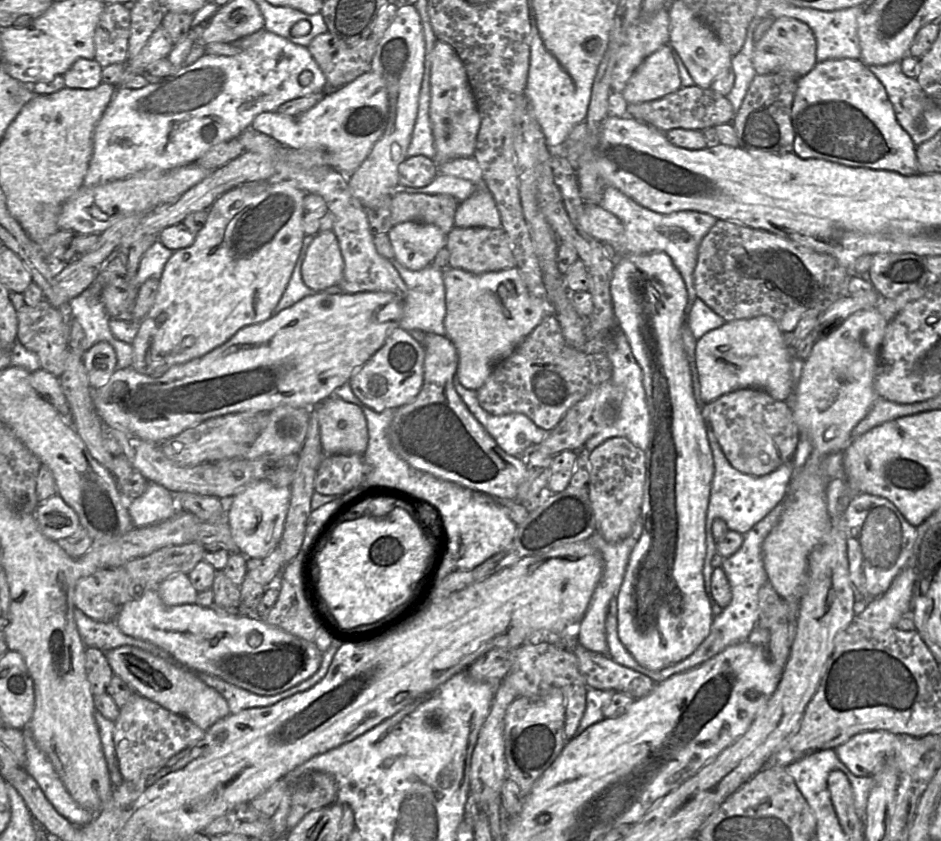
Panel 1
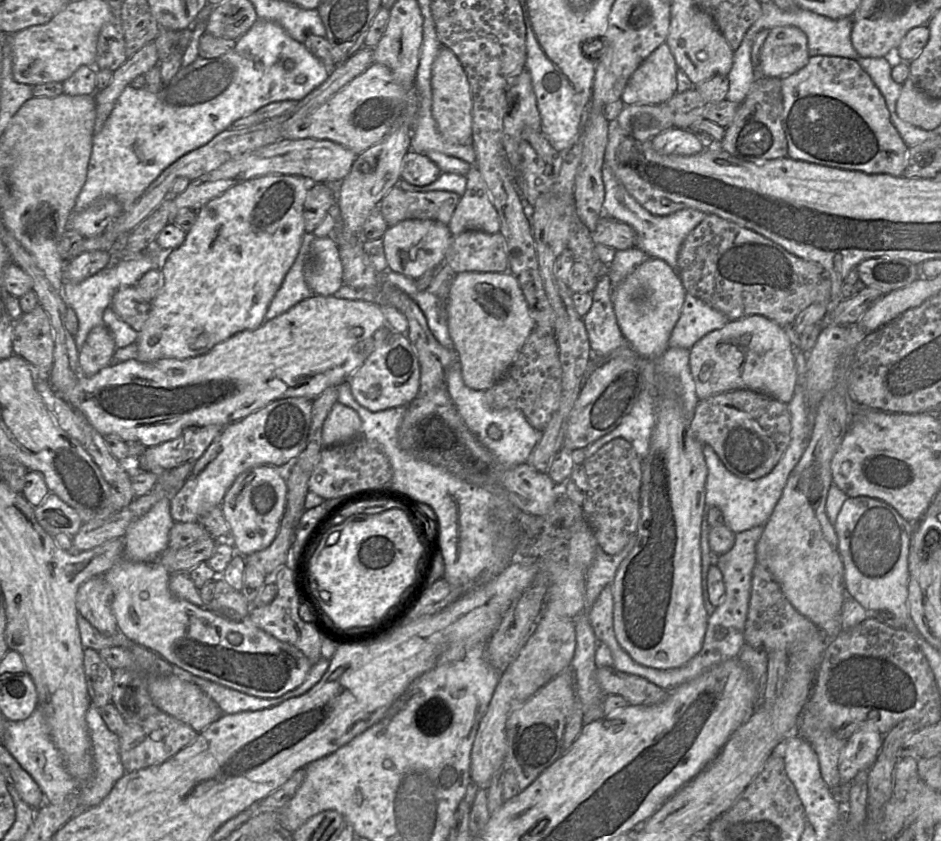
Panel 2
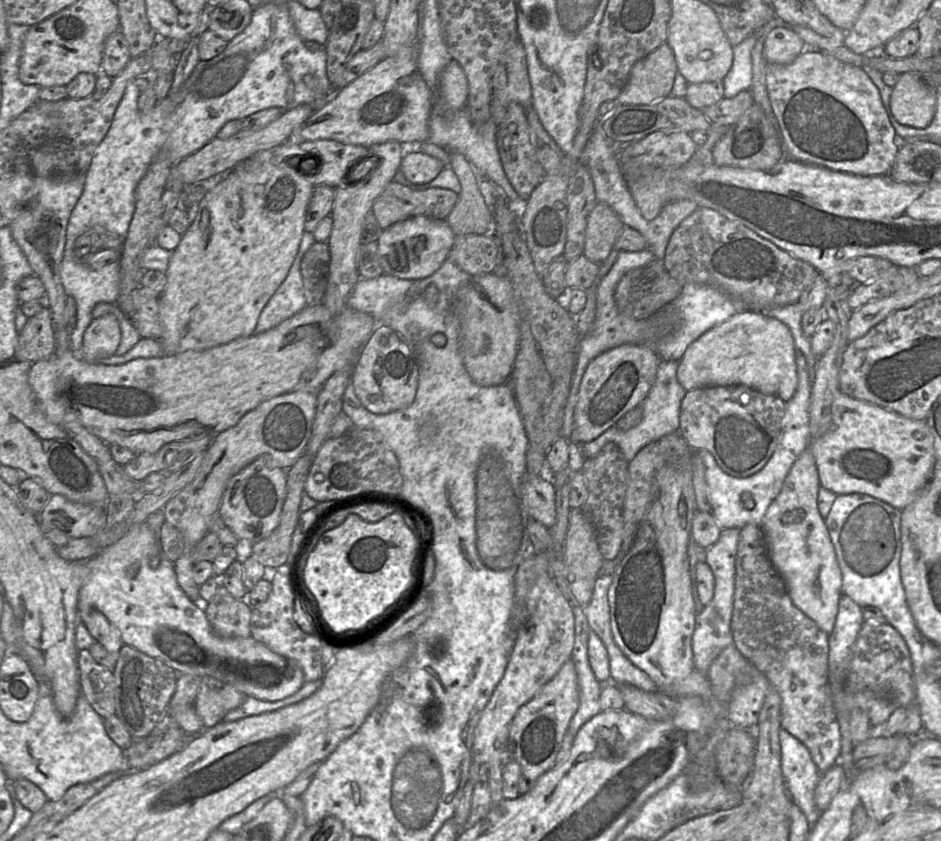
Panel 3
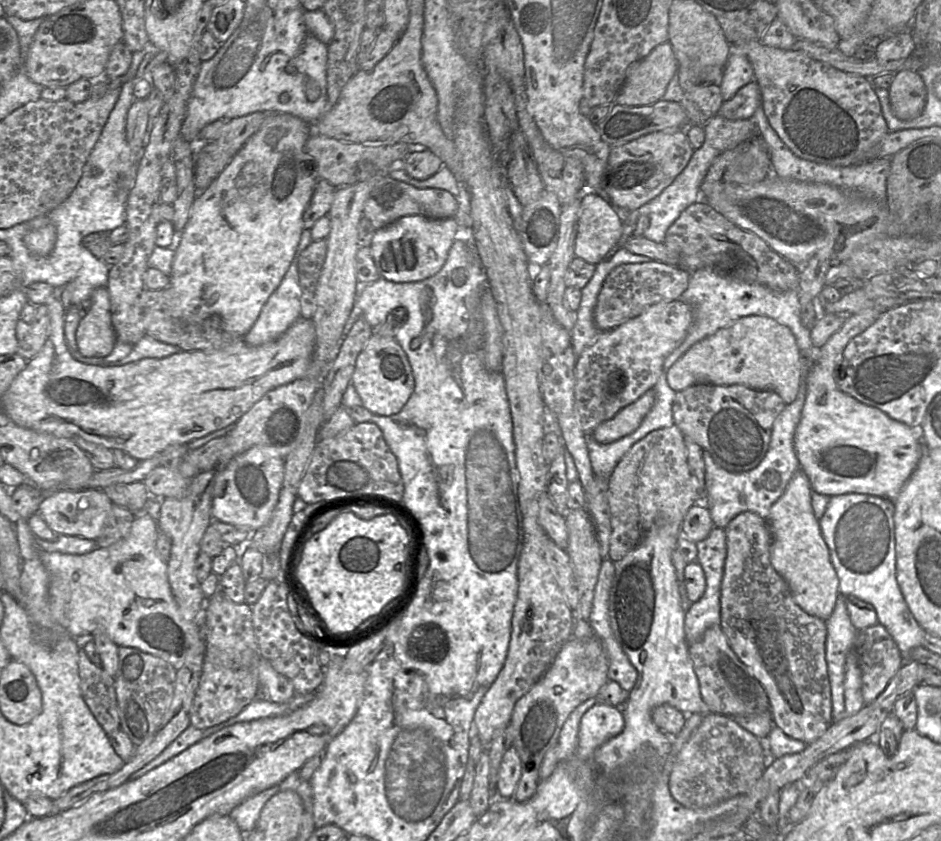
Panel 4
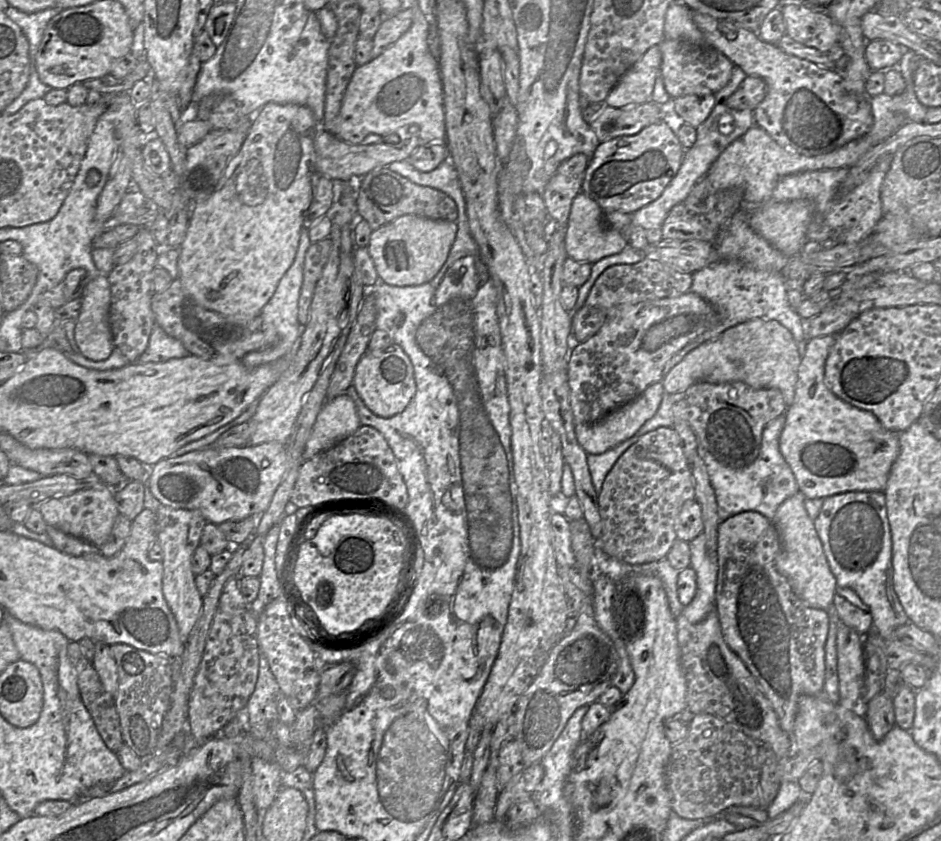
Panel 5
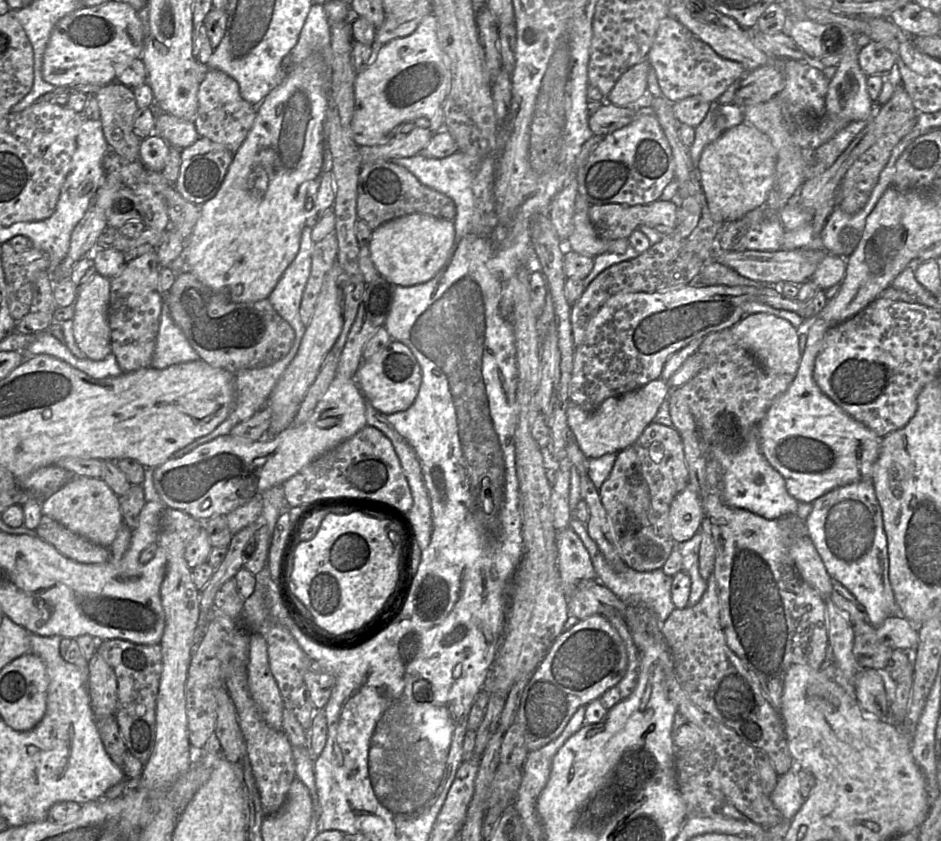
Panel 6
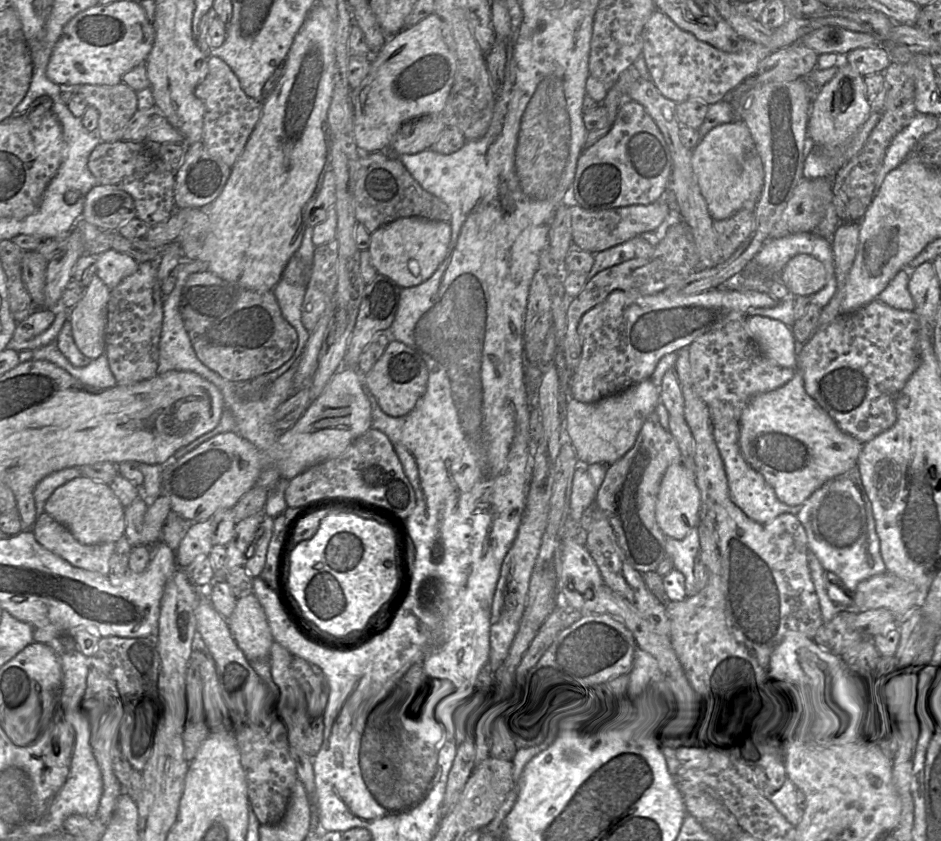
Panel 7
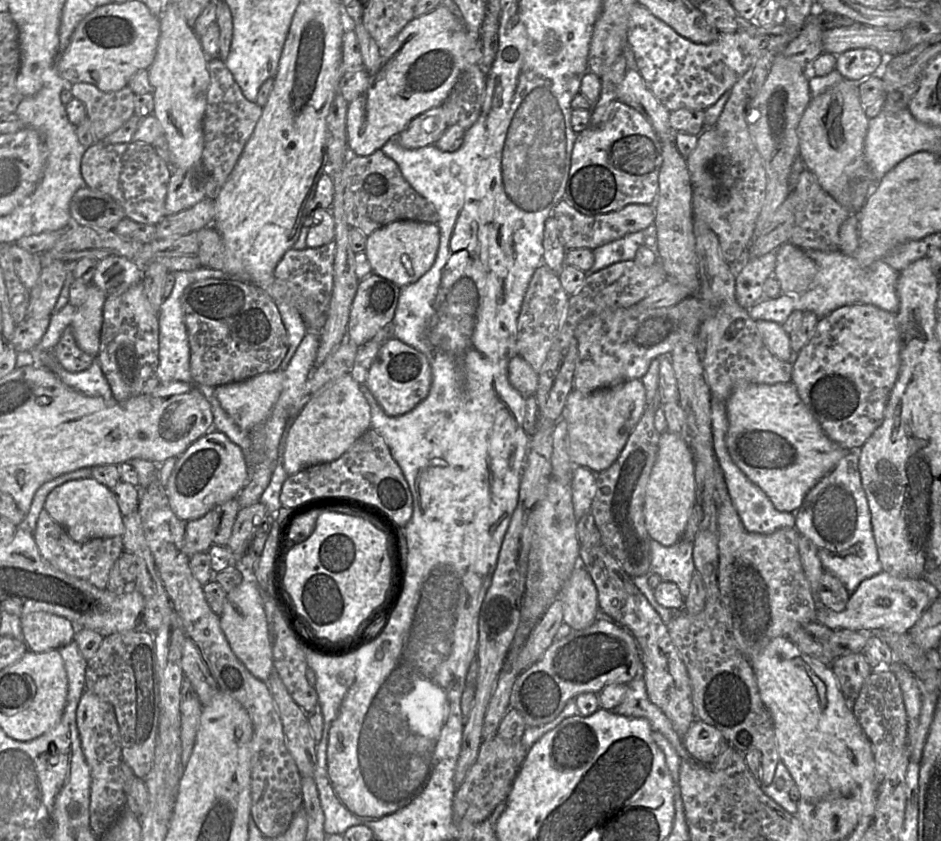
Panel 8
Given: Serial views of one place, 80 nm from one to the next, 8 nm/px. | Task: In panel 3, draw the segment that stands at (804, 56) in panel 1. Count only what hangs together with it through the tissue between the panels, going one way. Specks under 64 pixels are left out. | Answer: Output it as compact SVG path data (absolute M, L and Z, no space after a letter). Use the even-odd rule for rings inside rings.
M776 26L764 37L763 55L767 63L789 64L804 50L801 37L787 26Z

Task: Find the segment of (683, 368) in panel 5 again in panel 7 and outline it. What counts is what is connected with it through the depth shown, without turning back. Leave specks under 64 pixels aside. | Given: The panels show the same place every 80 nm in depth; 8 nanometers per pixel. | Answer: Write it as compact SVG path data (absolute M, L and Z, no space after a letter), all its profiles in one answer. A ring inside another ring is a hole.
M748 316L746 325L750 337L766 357L780 366L796 367L800 349L791 327L763 316Z

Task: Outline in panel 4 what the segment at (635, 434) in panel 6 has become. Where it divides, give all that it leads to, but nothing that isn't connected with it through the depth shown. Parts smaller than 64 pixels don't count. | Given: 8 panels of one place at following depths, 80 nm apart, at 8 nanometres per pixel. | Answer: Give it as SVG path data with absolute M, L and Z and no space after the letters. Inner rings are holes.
M653 388L636 401L621 409L615 416L599 424L589 435L600 443L610 443L635 431L655 403Z

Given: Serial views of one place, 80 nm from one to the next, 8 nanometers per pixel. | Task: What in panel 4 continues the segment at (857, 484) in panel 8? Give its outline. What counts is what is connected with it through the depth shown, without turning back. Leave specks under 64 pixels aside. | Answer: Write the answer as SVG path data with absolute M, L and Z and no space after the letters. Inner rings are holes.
M855 492L834 495L830 497L819 524L839 579L839 593L871 604L876 610L878 623L889 632L904 657L910 649L922 646L925 631L911 614L896 580L894 511L894 502L884 497Z

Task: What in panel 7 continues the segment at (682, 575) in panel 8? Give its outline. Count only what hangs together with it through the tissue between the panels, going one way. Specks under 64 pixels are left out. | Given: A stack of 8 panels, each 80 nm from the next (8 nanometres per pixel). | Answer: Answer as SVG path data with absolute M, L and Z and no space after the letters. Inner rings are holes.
M696 528L682 540L666 539L665 551L673 563L673 569L685 578L686 598L696 595L694 567L699 559L699 533Z

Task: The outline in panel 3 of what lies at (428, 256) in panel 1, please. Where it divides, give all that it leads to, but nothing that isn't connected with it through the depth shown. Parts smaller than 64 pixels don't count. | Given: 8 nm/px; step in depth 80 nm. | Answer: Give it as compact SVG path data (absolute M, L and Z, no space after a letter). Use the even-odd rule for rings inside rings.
M417 215L397 222L384 229L379 236L378 255L383 270L381 275L403 279L423 279L435 273L448 257L455 241L447 221Z

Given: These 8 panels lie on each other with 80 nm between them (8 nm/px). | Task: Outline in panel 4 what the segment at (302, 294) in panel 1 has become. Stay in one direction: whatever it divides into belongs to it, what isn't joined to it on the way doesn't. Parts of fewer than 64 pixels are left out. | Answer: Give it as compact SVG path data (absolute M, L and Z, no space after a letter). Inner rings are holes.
M304 228L297 250L287 272L278 287L263 305L250 331L242 338L247 344L258 346L276 340L300 317L301 288L299 284L298 262L301 253L311 242L313 241L311 239L310 230Z

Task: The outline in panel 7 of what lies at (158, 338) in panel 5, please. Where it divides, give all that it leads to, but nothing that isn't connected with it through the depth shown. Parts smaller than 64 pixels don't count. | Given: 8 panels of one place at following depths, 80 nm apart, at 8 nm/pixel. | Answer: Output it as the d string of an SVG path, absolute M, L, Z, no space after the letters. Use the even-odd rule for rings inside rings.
M183 260L175 267L176 282L170 294L165 296L163 301L163 320L158 346L158 374L168 371L188 371L200 375L200 372L210 370L197 358L179 313L179 300L187 278L192 273L207 271L207 269L206 263L200 260Z

